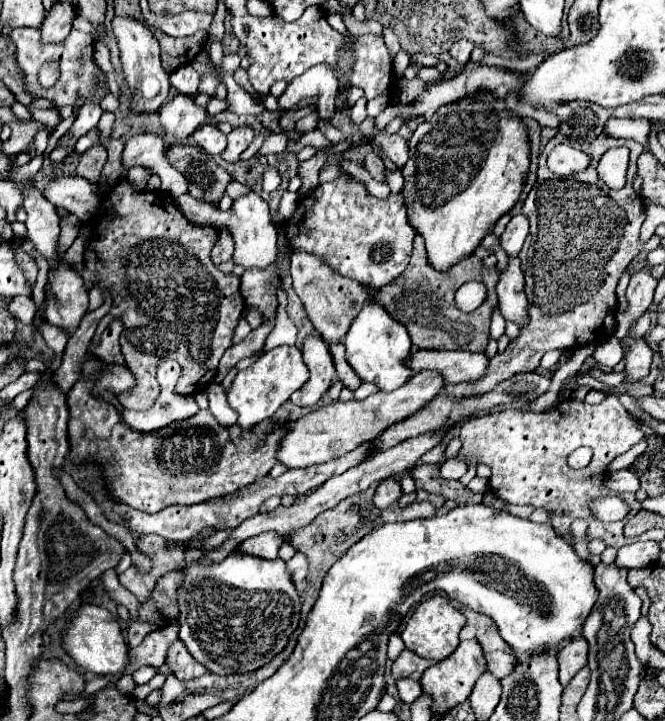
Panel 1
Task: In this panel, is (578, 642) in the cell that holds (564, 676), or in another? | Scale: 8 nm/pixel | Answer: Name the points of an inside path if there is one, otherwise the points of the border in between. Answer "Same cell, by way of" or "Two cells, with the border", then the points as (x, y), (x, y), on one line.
Same cell, by way of (565, 673)

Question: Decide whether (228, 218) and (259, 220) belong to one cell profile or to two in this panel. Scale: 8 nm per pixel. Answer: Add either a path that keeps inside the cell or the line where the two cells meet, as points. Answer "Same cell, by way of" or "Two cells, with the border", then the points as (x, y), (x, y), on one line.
Same cell, by way of (244, 224)

